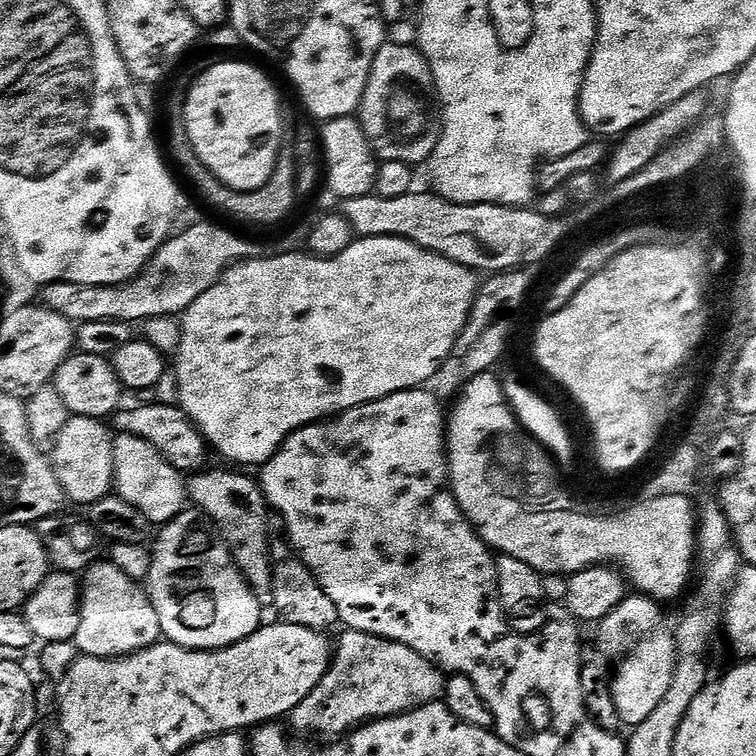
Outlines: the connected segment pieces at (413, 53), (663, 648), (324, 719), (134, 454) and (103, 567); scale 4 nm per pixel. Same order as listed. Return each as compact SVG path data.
M386 42L378 50L374 62L370 66L370 78L366 82L366 90L362 94L362 102L358 109L358 119L366 134L368 144L373 153L381 161L393 160L409 166L417 166L431 161L432 152L436 149L438 128L434 123L434 85L432 71L419 47L408 44L392 44Z
M628 594L619 606L610 610L610 614L606 614L606 618L598 624L600 651L609 658L620 656L614 660L614 671L611 673L610 683L614 706L618 706L618 718L624 726L635 726L646 722L646 718L650 718L650 713L657 708L658 702L662 702L666 690L670 690L670 682L676 669L676 642L673 629L664 621L664 612L660 608L663 607L651 596Z
M341 631L340 641L335 641L332 663L328 665L326 674L298 706L290 713L292 728L297 737L308 738L311 732L328 738L340 738L357 729L362 724L373 720L384 720L388 716L401 716L404 712L412 712L423 704L439 701L444 694L445 673L431 664L422 654L410 650L410 646L402 646L393 640L387 640L365 632Z
M117 435L112 440L112 482L115 495L122 497L134 510L138 510L148 520L149 525L163 526L171 522L186 508L186 480L181 473L176 471L173 464L168 464L160 456L159 450L150 446L137 436Z
M97 562L86 569L80 586L80 613L76 621L74 637L77 653L109 658L128 656L132 652L140 652L143 648L149 648L157 643L161 636L158 614L154 614L154 606L150 602L147 591L137 581L126 578L126 574L122 574L122 570L118 570L118 566L114 566L111 562Z

